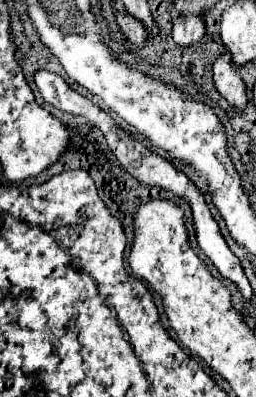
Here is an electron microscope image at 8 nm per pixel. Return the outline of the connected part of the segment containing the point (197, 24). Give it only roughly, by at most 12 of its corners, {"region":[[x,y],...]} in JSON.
{"region":[[175,16],[173,40],[197,44],[205,34],[203,16]]}

